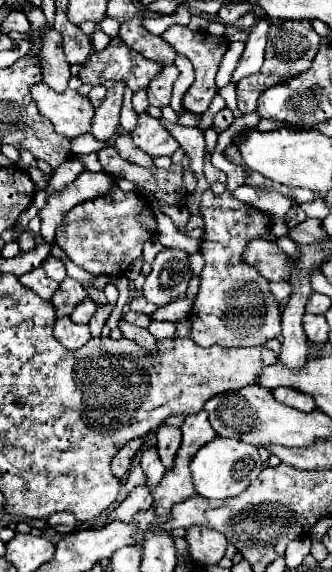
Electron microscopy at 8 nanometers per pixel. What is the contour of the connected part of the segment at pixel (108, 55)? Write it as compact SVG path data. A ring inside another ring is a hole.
M121 37L111 39L103 51L95 51L83 65L79 77L83 83L101 85L109 79L125 81L133 91L145 89L149 81L163 69L163 65L145 59L129 49Z

